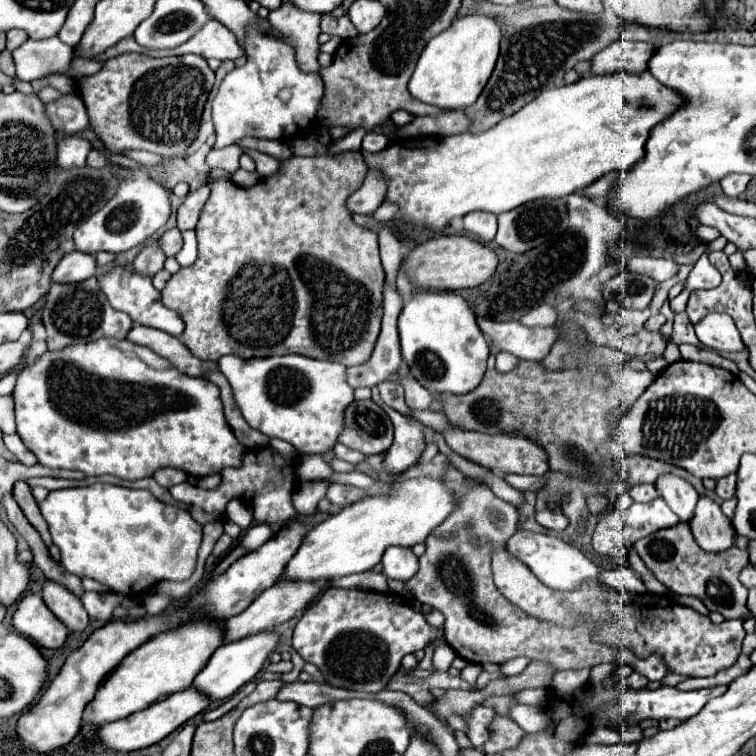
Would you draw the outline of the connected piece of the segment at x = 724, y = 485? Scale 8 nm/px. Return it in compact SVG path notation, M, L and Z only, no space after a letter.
M736 473L718 479L718 485L714 491L720 499L732 499L736 495Z

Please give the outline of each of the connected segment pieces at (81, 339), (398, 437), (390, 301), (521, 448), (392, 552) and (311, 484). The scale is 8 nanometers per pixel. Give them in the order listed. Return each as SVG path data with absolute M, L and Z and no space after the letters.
M96 277L86 279L84 283L72 285L52 285L48 293L48 303L42 311L42 321L46 327L46 343L48 351L60 351L74 343L86 343L100 337L116 337L126 339L128 331L132 329L132 319L126 313L112 309L106 295L100 291Z
M384 409L384 411L388 411L388 415L394 423L394 431L396 431L394 443L392 443L390 451L386 453L384 467L390 473L400 473L400 471L406 471L408 467L416 465L418 457L422 455L422 451L426 447L424 437L422 437L424 425L400 415L394 409Z
M384 287L384 317L382 317L382 333L376 341L374 353L368 363L348 367L348 383L358 387L376 387L392 373L398 371L402 363L400 355L400 337L398 337L398 317L402 311L402 297L396 289Z
M452 427L444 433L444 437L458 455L496 473L540 475L548 471L548 459L544 459L544 451L540 451L536 443L528 443L528 439L520 439L520 435L476 435L474 431L460 431Z
M388 547L382 557L382 573L390 579L406 581L408 577L416 575L418 571L418 557L412 553L410 547Z
M304 481L296 485L292 495L292 503L300 515L314 515L318 513L318 503L326 495L330 483L328 481Z

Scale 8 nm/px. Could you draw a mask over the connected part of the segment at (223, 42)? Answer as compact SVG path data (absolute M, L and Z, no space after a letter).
M208 21L192 39L188 39L180 47L176 47L172 51L160 51L156 55L164 57L164 55L186 55L186 53L194 53L204 59L214 57L220 61L224 61L224 59L236 61L242 55L242 49L232 31L228 31L218 21Z

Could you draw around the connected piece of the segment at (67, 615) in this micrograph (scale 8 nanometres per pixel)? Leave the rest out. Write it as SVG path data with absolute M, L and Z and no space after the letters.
M44 581L42 597L48 609L70 629L70 631L84 631L88 625L88 613L84 611L80 599L72 595L64 585L54 581Z

